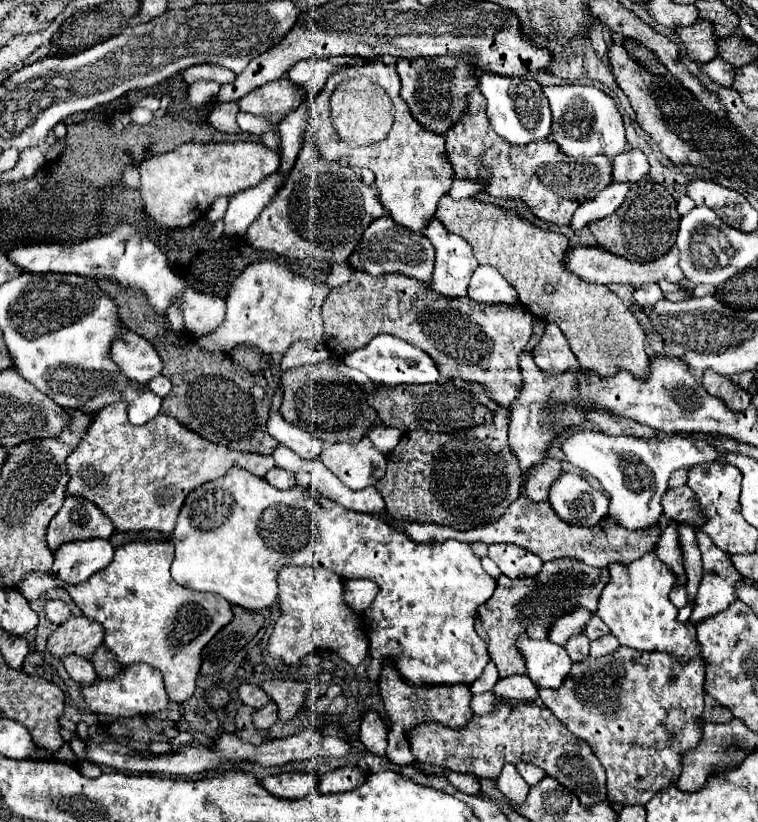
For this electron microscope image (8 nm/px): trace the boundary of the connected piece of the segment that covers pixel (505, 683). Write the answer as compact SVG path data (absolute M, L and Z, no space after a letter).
M513 674L507 678L501 678L499 682L501 696L507 700L517 700L517 702L535 702L539 698L537 686L529 680L525 674Z

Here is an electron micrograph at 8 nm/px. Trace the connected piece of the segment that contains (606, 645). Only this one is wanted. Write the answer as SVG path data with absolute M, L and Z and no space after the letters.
M605 634L605 636L601 636L601 638L597 638L597 640L591 642L589 654L591 656L603 656L607 652L613 652L613 648L619 648L619 642L615 640L613 634Z

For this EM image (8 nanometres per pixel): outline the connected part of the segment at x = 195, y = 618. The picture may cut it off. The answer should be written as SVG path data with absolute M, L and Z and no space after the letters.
M131 542L115 550L115 558L107 568L99 570L95 576L91 576L89 580L85 580L75 588L67 588L67 584L59 584L55 576L51 576L49 572L43 576L29 574L21 582L19 592L31 602L31 600L37 600L45 590L53 586L63 586L69 592L71 600L77 604L77 608L83 612L83 616L97 620L105 628L105 644L111 652L117 654L117 660L123 666L129 666L135 662L145 662L155 666L163 674L165 690L169 698L177 704L183 704L195 692L195 680L201 668L201 650L225 624L231 622L233 612L231 612L231 604L217 594L201 594L179 586L169 572L173 556L175 556L175 548L171 542Z

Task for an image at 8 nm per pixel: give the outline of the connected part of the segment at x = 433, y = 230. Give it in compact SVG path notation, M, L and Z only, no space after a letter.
M431 216L423 234L437 250L431 290L451 298L463 296L467 290L467 280L471 280L471 272L479 266L471 246L463 238L451 234L435 216Z

